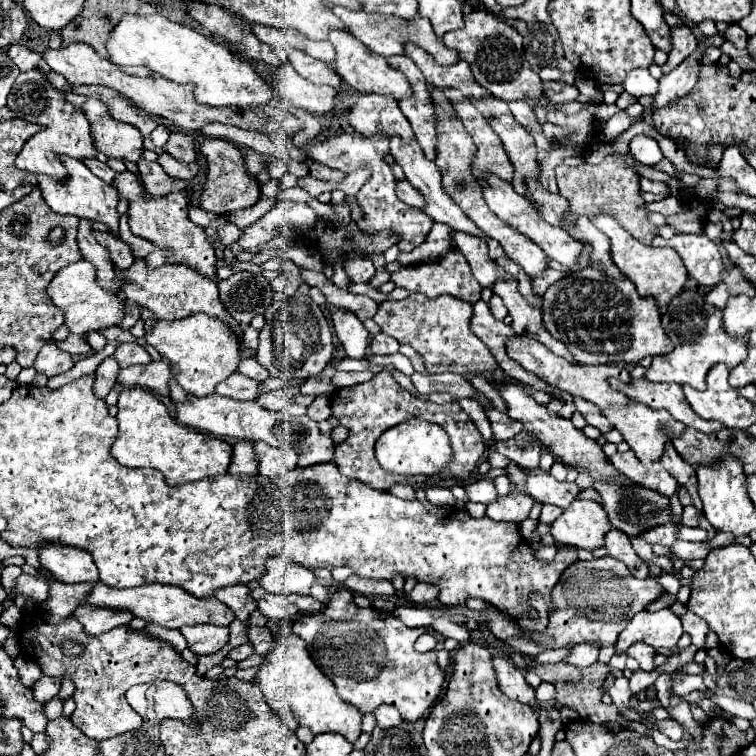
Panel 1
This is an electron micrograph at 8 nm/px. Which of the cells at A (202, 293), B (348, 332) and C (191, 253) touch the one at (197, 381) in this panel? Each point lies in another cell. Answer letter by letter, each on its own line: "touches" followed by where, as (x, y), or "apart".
A: touches (206, 315)
B: apart
C: apart

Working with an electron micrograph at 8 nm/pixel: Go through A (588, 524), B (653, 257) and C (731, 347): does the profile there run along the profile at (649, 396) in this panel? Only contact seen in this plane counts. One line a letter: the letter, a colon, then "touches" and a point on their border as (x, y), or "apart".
A: apart
B: apart
C: touches (662, 382)

